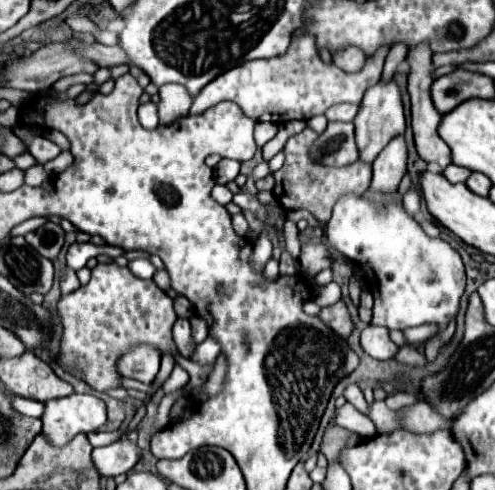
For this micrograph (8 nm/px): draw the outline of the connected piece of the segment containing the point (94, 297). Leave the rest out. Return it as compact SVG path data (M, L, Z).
M99 263L91 269L91 281L77 291L65 295L57 303L57 311L63 325L63 339L61 339L61 363L79 367L85 375L85 383L97 391L111 391L121 387L121 373L117 371L117 361L125 351L135 345L151 345L159 353L171 353L175 357L175 345L171 339L171 327L177 319L173 309L173 299L161 291L153 279L139 279L127 267L119 267L117 263Z

